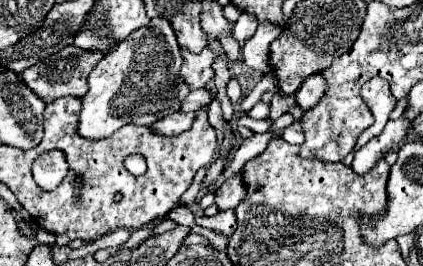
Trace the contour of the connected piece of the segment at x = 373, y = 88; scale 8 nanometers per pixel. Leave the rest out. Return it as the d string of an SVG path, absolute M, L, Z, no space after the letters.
M371 78L369 82L365 82L363 88L361 88L361 98L365 100L365 104L367 104L369 110L371 110L371 114L375 116L375 124L373 124L371 128L367 128L367 130L359 136L359 140L357 140L355 148L353 148L353 152L357 152L357 150L363 148L371 138L375 138L375 136L381 134L381 130L385 128L385 124L387 124L387 120L389 120L389 114L391 114L395 102L397 102L397 100L393 98L391 90L389 90L389 84L387 84L383 78Z

